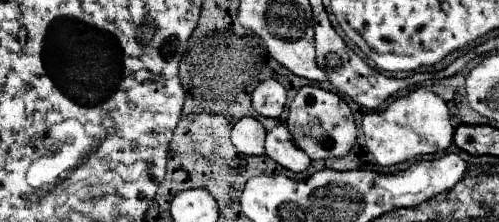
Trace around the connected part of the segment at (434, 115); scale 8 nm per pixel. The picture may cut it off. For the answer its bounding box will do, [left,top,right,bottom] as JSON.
[362,89,454,167]

